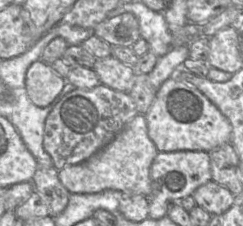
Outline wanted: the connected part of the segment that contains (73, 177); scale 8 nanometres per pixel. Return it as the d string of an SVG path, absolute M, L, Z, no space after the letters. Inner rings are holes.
M138 114L108 145L87 160L59 170L58 177L70 194L92 194L113 190L127 194L140 194L149 199L152 194L149 172L158 153L155 144L148 136L145 116Z

